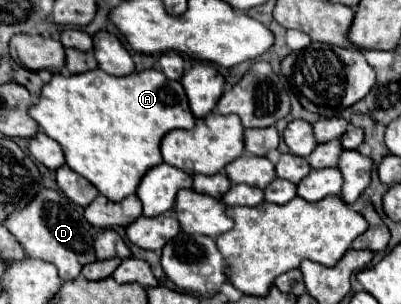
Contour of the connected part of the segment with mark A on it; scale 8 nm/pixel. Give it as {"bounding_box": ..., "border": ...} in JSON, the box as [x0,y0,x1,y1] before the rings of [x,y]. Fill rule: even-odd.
{"bounding_box":[28,69,194,201],"border":[[[102,69],[68,77],[54,73],[52,79],[42,87],[38,101],[28,109],[28,113],[48,137],[60,143],[66,165],[74,173],[88,179],[100,191],[100,195],[108,197],[110,201],[122,201],[126,195],[136,193],[144,173],[162,163],[160,141],[168,131],[194,127],[194,117],[180,81],[170,81],[158,69],[146,69],[140,73],[134,71],[126,77],[112,77]]]}

